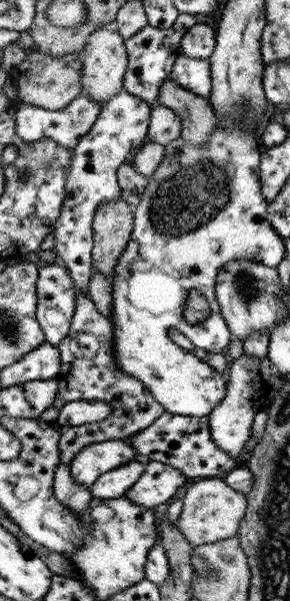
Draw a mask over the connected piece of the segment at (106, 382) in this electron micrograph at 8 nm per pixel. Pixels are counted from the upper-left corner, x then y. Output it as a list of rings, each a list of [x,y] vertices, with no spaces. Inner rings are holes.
[[[77,290],[75,291],[77,308],[73,318],[73,325],[69,336],[58,346],[62,359],[61,372],[55,378],[58,381],[58,396],[61,396],[66,403],[75,400],[105,401],[112,406],[112,413],[109,418],[101,422],[87,422],[74,430],[63,430],[61,434],[61,442],[59,442],[59,445],[61,445],[61,464],[59,464],[54,478],[54,494],[58,497],[59,502],[65,504],[73,513],[82,513],[87,510],[93,496],[89,489],[73,477],[71,462],[73,462],[75,456],[86,446],[111,439],[125,439],[141,432],[147,426],[153,425],[165,412],[166,407],[150,393],[150,389],[145,383],[127,375],[123,368],[117,367],[113,354],[113,331],[110,319],[98,310],[90,295],[81,295],[79,297]]]

